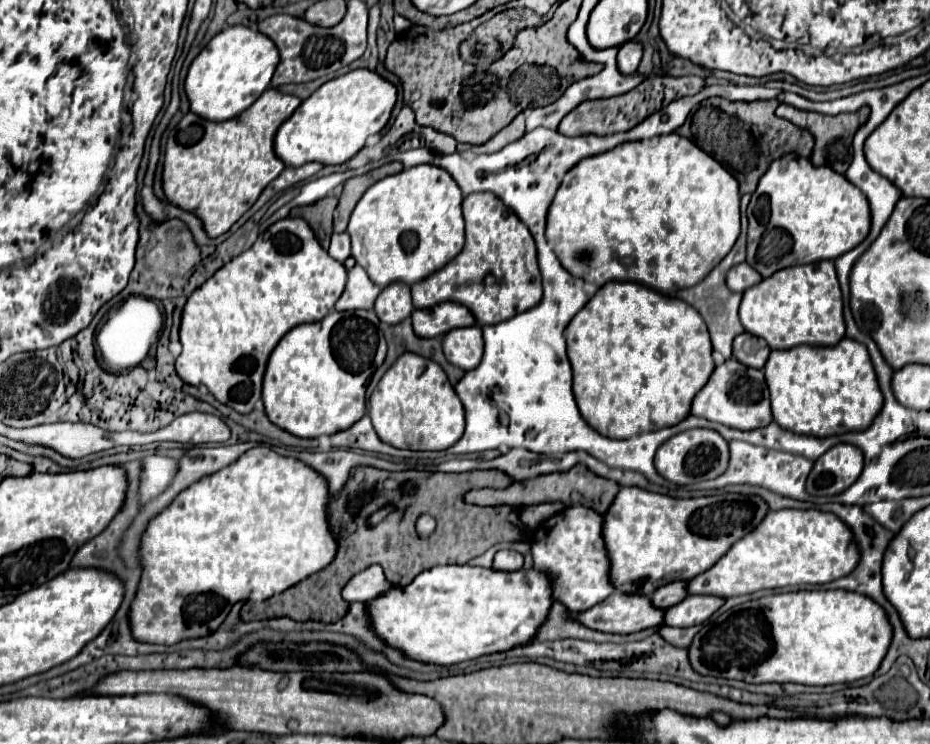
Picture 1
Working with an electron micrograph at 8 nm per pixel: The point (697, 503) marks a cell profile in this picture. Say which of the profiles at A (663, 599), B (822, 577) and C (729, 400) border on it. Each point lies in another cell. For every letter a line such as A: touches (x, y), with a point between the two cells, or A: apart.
A: touches (668, 582)
B: touches (729, 548)
C: apart

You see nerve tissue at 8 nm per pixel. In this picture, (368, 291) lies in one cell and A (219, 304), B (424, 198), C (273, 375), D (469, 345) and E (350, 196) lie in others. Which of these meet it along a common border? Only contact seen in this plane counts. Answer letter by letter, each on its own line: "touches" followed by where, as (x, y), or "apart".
A: touches (342, 291)
B: touches (369, 276)
C: touches (354, 309)
D: apart
E: apart

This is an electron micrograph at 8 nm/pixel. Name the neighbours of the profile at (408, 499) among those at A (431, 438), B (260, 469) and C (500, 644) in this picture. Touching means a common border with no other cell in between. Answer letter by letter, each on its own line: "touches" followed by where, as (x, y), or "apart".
A: apart
B: touches (315, 572)
C: touches (426, 570)

